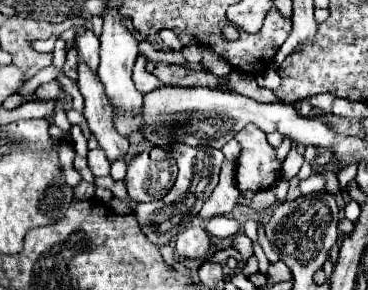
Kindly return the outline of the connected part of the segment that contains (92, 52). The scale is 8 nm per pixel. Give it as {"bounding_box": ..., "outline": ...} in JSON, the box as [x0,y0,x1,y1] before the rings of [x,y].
{"bounding_box":[75,29,99,71],"outline":[[[91,29],[77,33],[75,47],[77,47],[81,59],[91,67],[91,71],[97,71],[97,67],[99,67],[99,39],[95,37],[95,33]]]}

